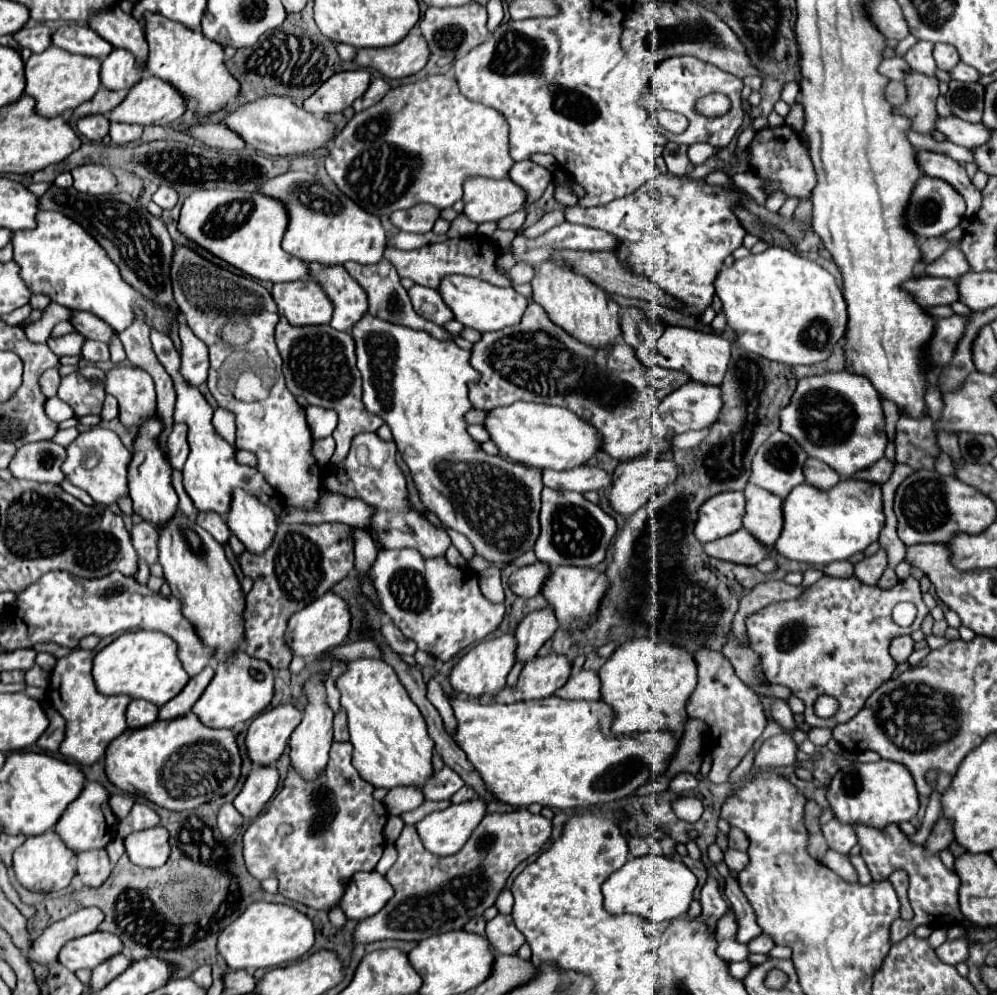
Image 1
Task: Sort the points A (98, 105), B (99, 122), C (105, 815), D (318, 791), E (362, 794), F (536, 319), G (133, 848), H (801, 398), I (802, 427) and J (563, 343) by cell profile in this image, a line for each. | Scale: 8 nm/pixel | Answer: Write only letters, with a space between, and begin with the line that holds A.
A
B
C
D E
F J
G
H I

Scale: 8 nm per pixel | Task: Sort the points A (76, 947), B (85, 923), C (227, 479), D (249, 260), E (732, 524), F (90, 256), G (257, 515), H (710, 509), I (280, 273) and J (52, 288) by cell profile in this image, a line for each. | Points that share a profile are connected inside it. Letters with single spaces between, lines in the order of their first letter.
A
B
C
D I
E H
F J
G

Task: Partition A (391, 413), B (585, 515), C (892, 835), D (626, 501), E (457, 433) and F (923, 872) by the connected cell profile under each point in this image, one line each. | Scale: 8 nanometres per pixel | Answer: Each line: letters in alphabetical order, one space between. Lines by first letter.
A E
B
C F
D

